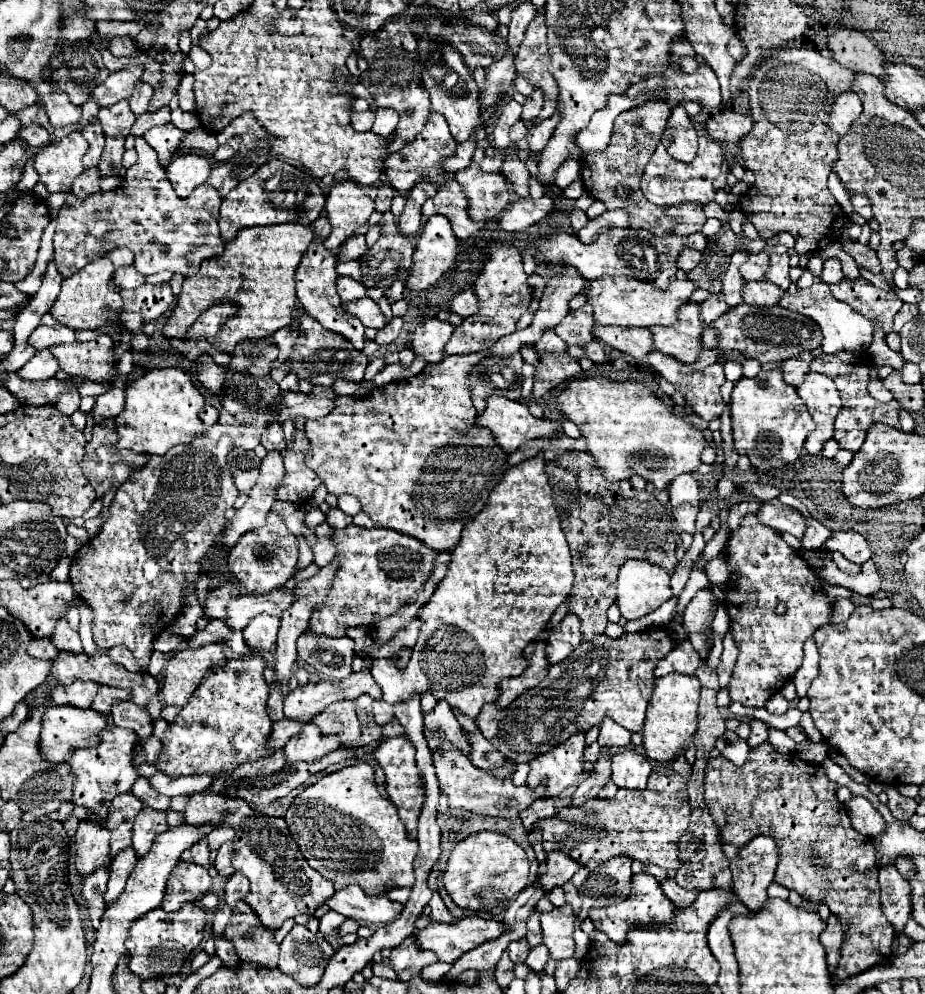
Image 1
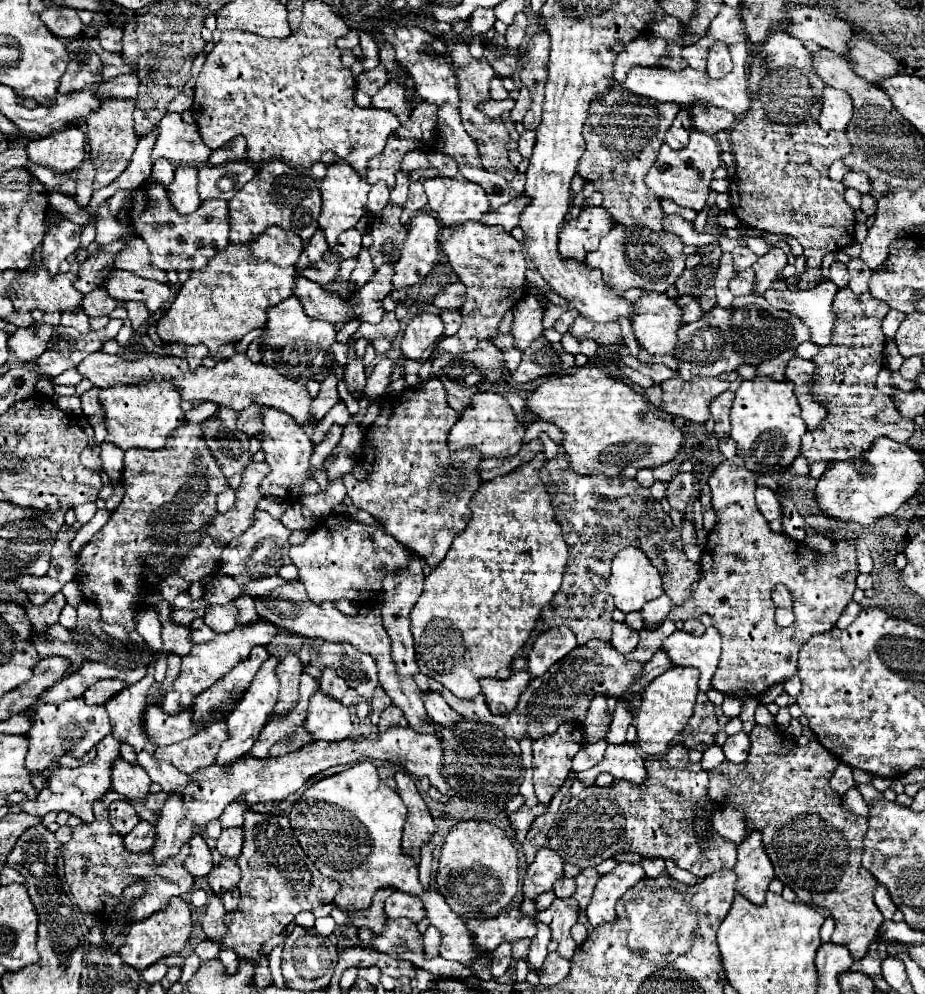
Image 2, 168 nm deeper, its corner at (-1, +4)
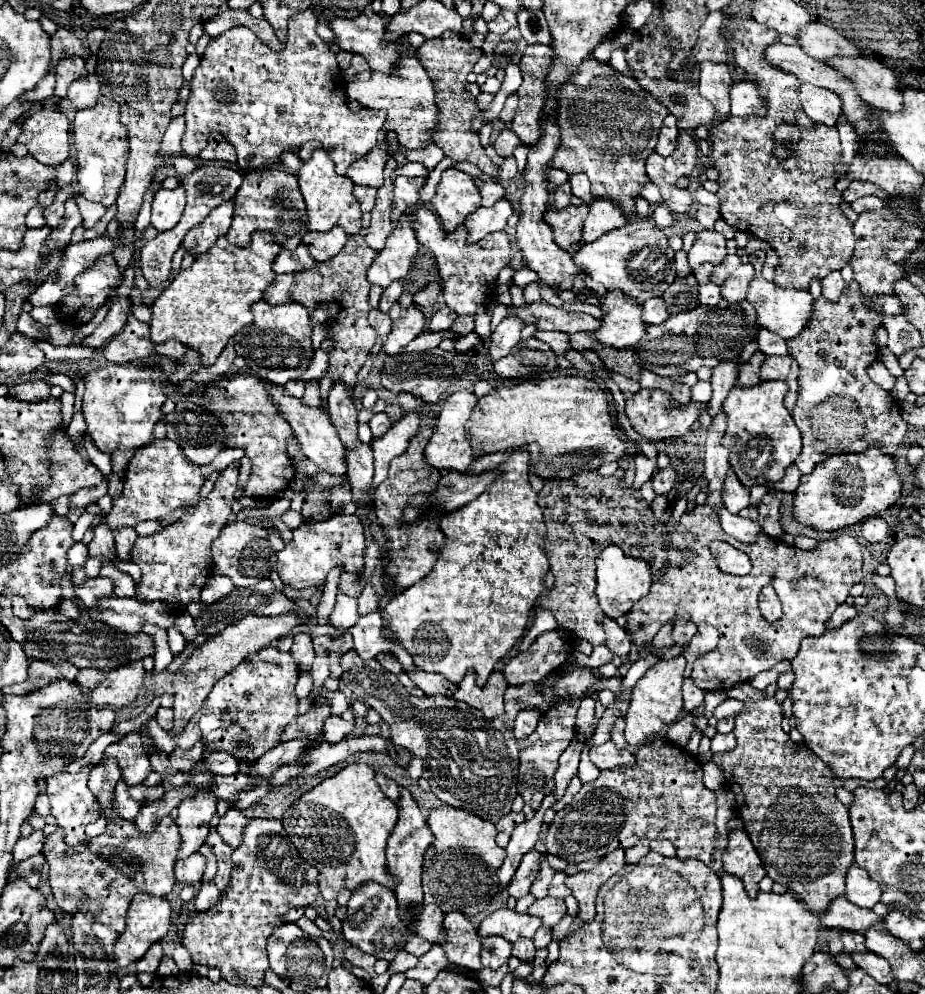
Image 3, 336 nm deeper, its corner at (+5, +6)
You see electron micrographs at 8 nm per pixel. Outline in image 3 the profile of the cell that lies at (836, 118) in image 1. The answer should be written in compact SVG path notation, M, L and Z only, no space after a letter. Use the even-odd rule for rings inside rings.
M800 83L800 103L804 113L818 123L824 125L834 125L836 119L842 113L842 101L836 93L828 91L828 89L820 89L816 85L808 85L808 83Z

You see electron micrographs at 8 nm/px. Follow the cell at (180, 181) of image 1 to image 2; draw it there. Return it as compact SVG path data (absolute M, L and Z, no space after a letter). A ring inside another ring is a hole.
M180 165L174 171L174 181L168 187L170 201L174 203L176 211L182 215L188 215L198 209L198 169Z

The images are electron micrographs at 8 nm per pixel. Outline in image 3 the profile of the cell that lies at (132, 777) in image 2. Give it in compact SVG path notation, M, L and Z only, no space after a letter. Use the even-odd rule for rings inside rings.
M128 733L122 741L112 743L106 749L104 757L118 759L120 769L122 769L122 777L126 779L128 785L140 785L148 777L148 773L152 771L150 761L144 751L142 737L138 733Z

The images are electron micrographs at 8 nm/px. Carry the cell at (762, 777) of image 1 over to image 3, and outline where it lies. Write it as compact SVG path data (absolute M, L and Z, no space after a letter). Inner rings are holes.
M748 681L728 689L726 695L744 703L744 709L736 715L734 735L738 745L730 753L714 755L712 761L724 771L726 787L736 795L736 809L744 821L744 831L752 839L768 877L786 885L806 909L824 913L830 899L844 895L844 879L854 863L854 837L848 807L834 795L832 769L828 769L828 765L824 765L804 743L794 743L788 733L782 731L782 705L774 697L766 697Z

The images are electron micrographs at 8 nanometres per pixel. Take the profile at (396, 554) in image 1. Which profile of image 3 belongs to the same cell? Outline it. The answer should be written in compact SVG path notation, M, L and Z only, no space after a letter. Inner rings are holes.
M334 515L326 521L300 523L292 531L292 541L278 553L278 575L292 589L306 589L322 585L332 567L342 565L346 573L362 573L364 561L364 533L356 515Z

